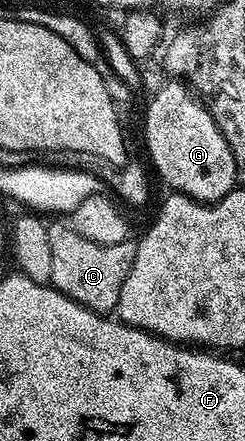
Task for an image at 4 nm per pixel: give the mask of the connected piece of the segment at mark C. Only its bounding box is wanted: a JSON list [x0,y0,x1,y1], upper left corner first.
[48,219,137,314]

